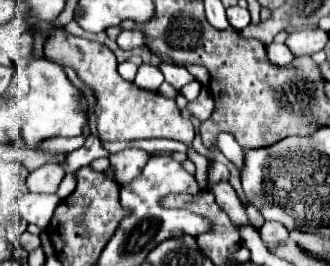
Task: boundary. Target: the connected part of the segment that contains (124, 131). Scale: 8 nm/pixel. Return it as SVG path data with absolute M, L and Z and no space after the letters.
M39 22L33 30L37 32L47 32L43 52L45 58L61 62L63 66L71 66L77 70L79 78L95 92L97 96L97 130L99 138L103 142L117 142L117 140L139 140L139 138L169 138L169 140L179 140L189 144L195 136L191 120L183 118L175 100L163 98L159 92L149 92L137 88L133 82L123 80L117 74L117 60L115 54L99 42L93 42L89 38L73 36L65 32L61 26L55 26L53 22L45 24Z

